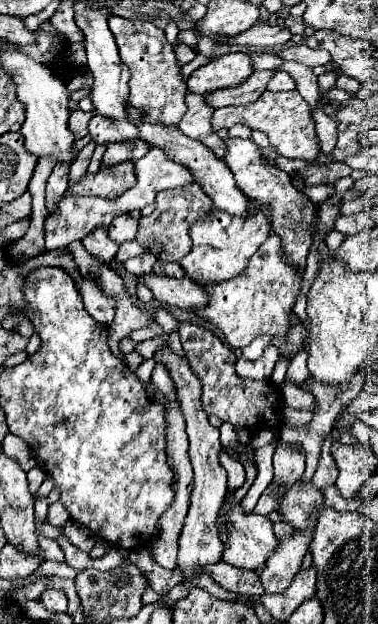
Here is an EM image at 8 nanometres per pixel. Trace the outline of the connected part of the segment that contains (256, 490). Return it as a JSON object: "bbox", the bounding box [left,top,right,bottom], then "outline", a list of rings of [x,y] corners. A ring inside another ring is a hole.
{"bbox":[241,442,277,513],"outline":[[[272,442],[255,450],[257,477],[247,494],[241,501],[241,506],[246,513],[252,513],[260,496],[271,483],[273,478],[272,459],[277,443]]]}

